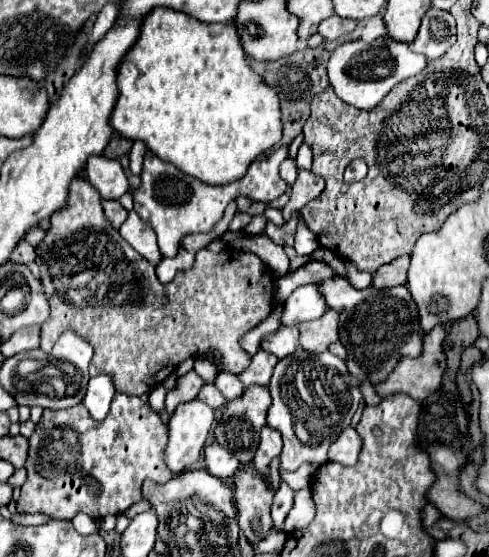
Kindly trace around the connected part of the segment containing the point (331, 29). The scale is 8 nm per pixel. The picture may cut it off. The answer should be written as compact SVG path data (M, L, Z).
M330 16L330 18L326 18L326 20L320 24L318 32L320 32L326 40L336 40L336 38L340 38L340 36L352 32L354 28L356 28L356 22L354 22L354 20L350 20L350 18L340 18L340 16Z

